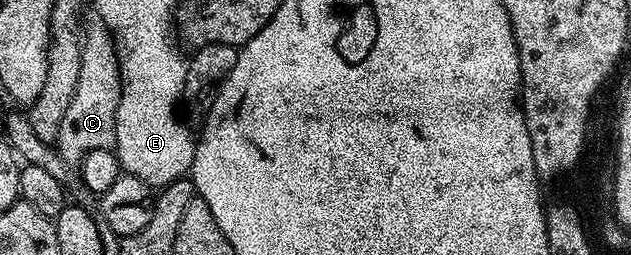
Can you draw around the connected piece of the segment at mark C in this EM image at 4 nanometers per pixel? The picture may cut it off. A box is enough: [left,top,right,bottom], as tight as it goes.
[55,22,121,165]

